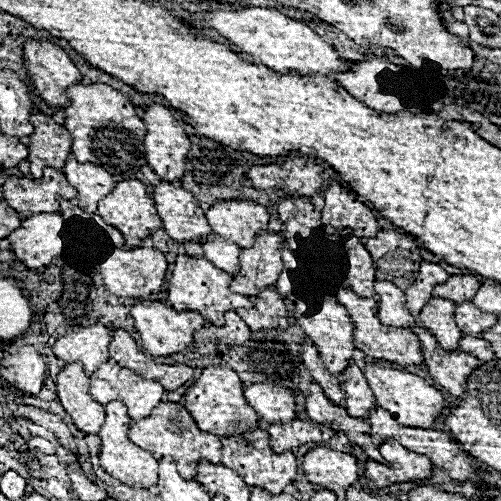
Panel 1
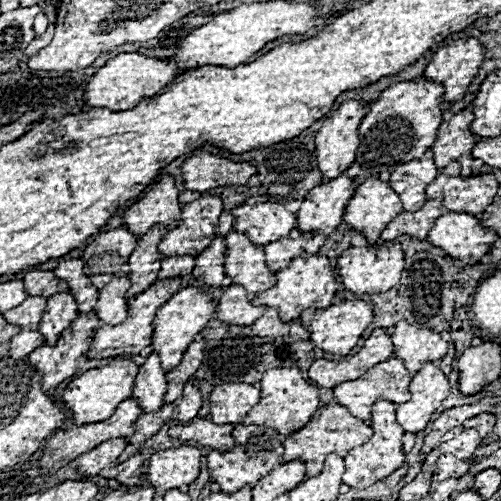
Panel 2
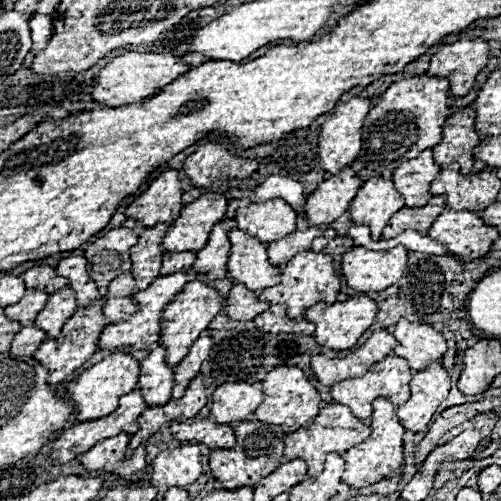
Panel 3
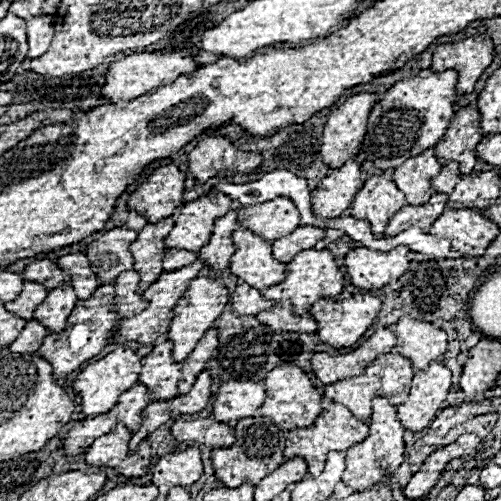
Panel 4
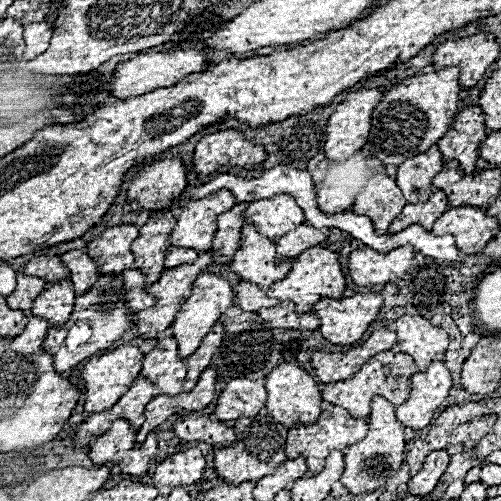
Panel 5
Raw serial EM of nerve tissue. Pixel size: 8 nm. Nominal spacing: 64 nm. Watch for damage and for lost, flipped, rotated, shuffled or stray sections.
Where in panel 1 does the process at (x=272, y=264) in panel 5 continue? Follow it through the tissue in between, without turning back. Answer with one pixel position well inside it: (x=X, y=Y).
(x=260, y=266)

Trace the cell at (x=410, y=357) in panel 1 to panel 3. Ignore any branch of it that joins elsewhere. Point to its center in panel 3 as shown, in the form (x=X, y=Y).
(x=141, y=330)

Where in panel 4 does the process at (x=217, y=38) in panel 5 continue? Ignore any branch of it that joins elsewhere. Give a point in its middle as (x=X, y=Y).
(x=286, y=16)

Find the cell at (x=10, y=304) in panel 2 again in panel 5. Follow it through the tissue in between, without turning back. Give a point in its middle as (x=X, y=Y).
(x=1, y=280)

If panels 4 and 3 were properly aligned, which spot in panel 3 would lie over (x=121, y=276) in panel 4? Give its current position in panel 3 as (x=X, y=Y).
(x=121, y=276)

